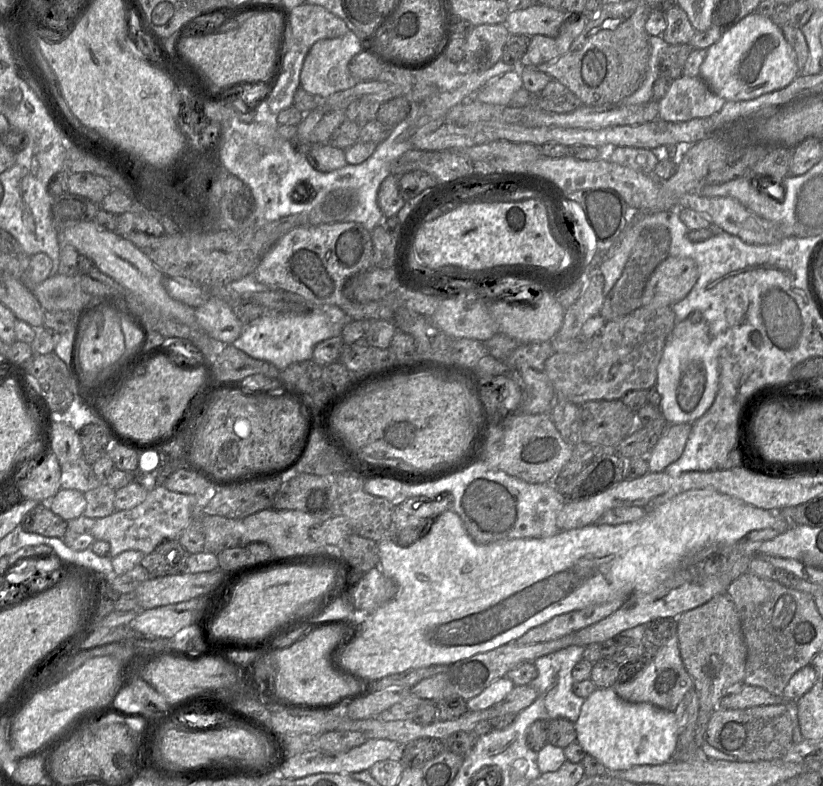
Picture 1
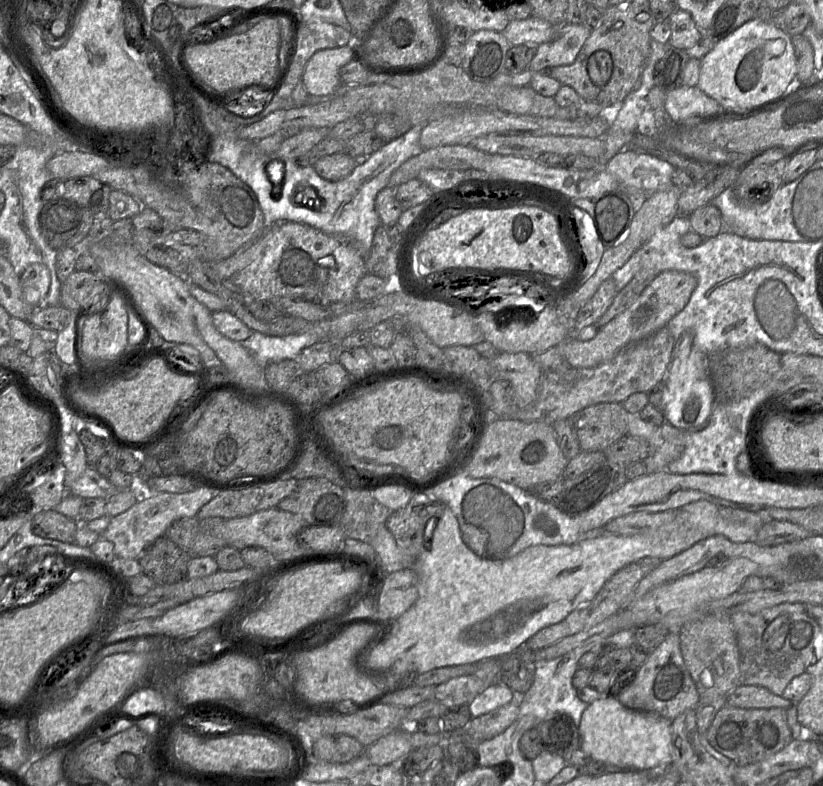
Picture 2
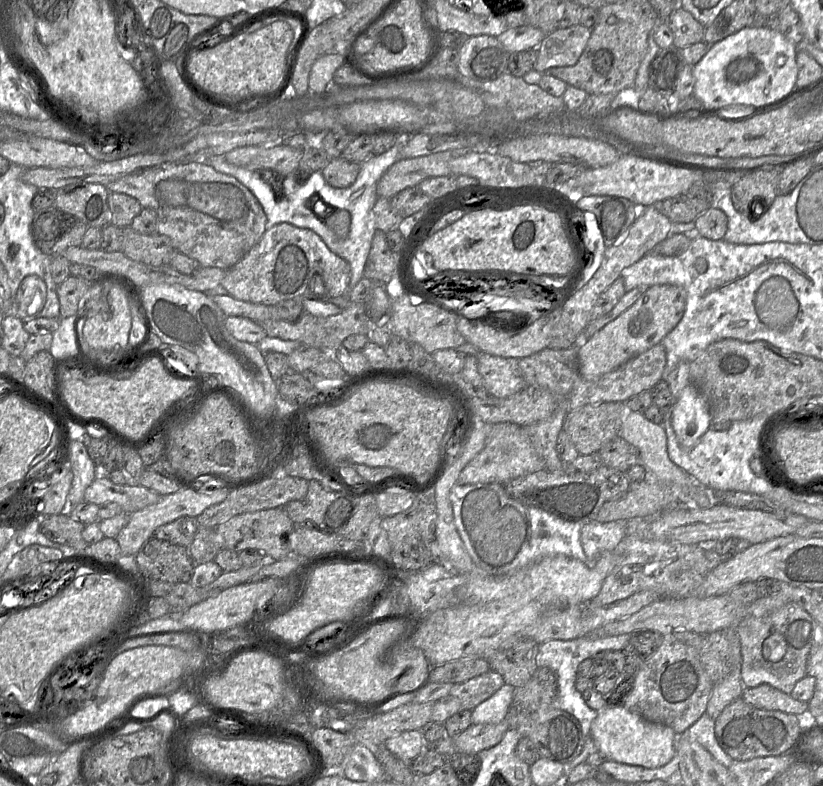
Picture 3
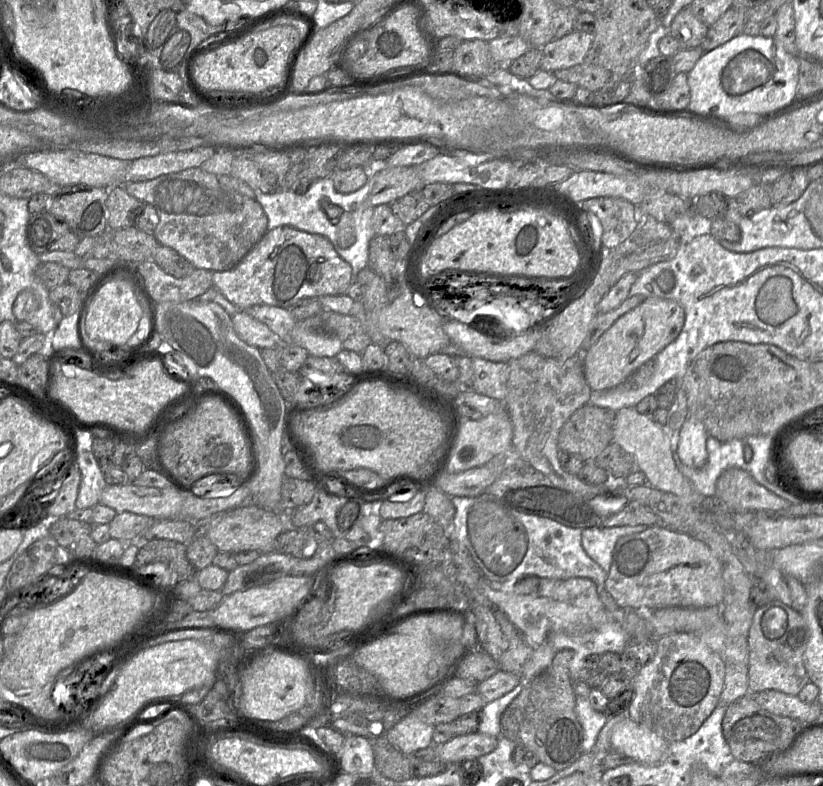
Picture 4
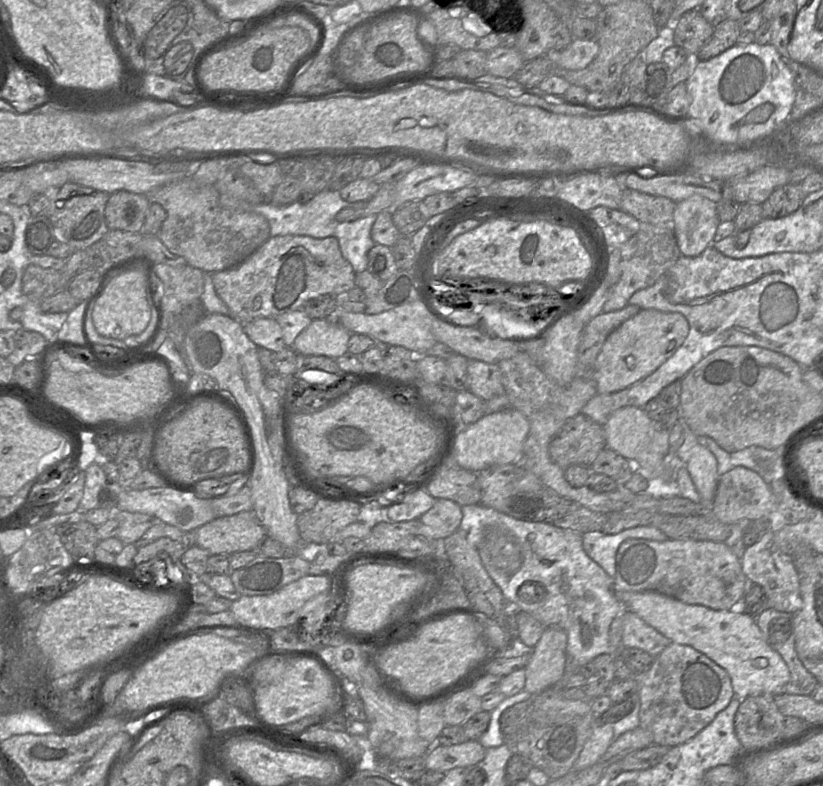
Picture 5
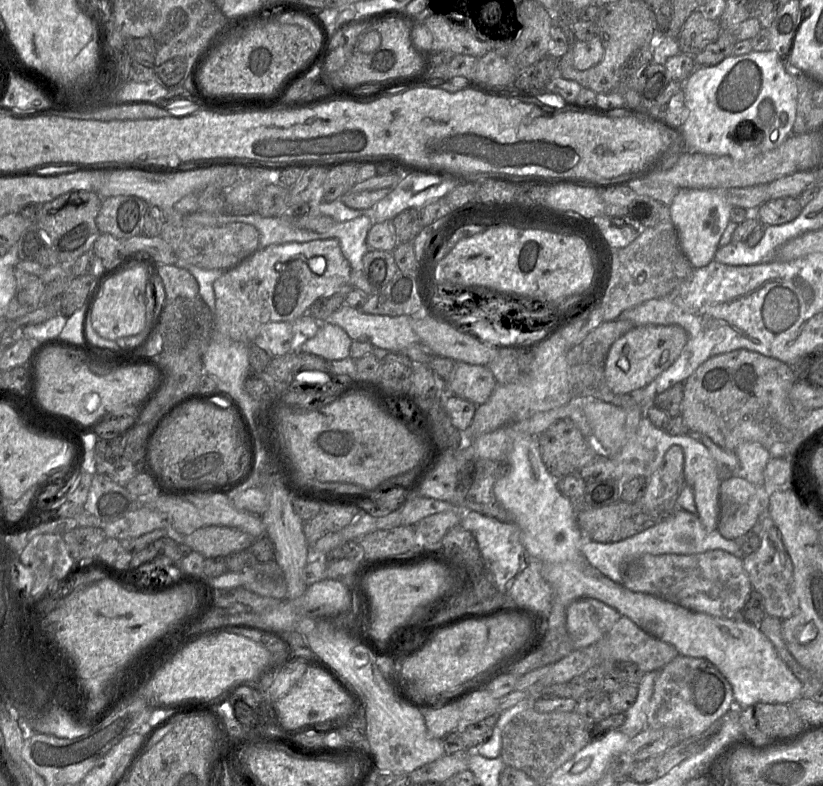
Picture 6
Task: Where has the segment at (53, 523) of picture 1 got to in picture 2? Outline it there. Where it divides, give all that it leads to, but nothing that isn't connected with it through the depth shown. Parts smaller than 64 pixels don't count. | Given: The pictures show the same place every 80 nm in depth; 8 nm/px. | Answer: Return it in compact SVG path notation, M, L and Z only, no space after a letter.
M55 510L39 511L31 519L34 534L66 543L75 542L79 520L71 519Z

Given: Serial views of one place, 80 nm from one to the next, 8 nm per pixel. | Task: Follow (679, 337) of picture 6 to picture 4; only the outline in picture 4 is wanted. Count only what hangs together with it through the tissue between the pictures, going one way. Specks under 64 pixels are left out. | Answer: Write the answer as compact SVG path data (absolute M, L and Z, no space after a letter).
M649 297L622 315L598 341L582 352L584 375L593 391L610 390L626 381L639 367L653 360L680 334L684 308L673 300Z

